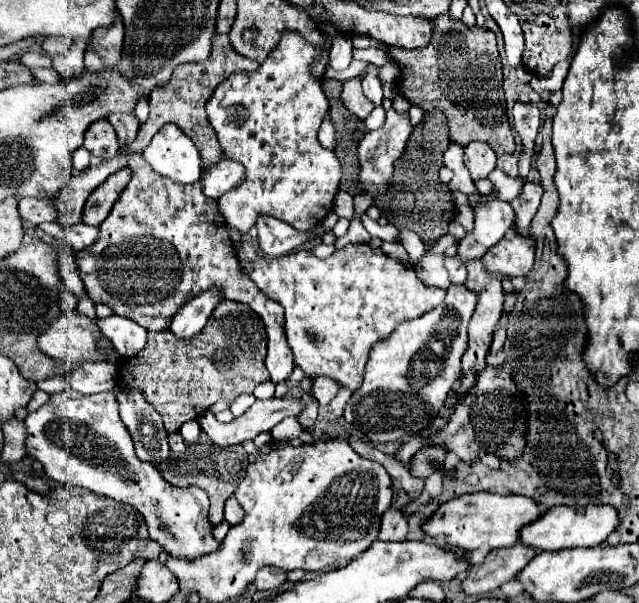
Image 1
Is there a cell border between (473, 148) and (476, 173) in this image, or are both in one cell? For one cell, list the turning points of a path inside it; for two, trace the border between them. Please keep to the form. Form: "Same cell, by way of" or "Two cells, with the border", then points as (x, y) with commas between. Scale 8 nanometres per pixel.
Same cell, by way of (475, 161)

